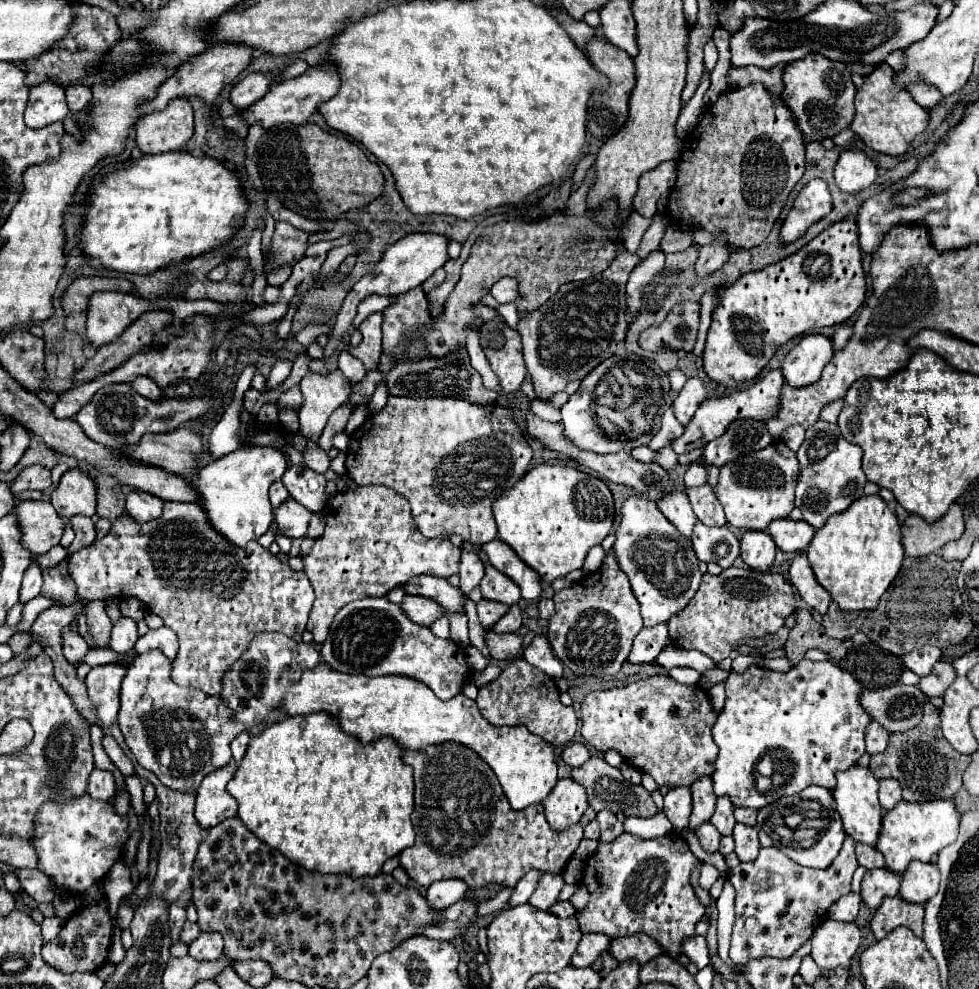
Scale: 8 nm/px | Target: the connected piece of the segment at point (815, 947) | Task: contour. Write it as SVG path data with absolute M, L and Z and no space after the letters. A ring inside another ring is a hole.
M824 920L814 930L810 942L810 956L822 970L832 970L838 966L848 968L860 946L860 930L854 922Z

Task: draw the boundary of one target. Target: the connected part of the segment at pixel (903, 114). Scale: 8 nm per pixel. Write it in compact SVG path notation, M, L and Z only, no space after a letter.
M878 64L872 74L864 76L864 82L854 96L856 116L850 128L868 148L890 156L900 156L908 150L910 140L926 130L928 110L916 104L906 90L896 90L892 78L894 70L888 64Z

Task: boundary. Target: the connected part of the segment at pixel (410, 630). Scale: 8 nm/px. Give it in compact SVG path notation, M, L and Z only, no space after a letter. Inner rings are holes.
M386 598L354 600L338 610L330 626L330 634L320 650L324 662L348 674L364 676L408 676L424 682L440 700L450 700L462 692L464 682L472 676L464 650L454 640L432 634L430 628L410 622L398 604Z

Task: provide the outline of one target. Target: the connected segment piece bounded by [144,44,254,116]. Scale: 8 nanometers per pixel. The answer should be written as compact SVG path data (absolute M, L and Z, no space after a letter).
M216 44L216 46L208 48L202 56L196 56L190 64L184 64L172 78L168 78L160 86L158 96L144 106L144 112L150 114L156 110L164 110L166 104L178 96L186 96L186 98L200 96L208 104L208 112L212 112L212 116L214 116L214 106L216 106L216 98L218 98L220 90L226 84L230 84L250 64L252 56L254 56L254 50L246 44Z

